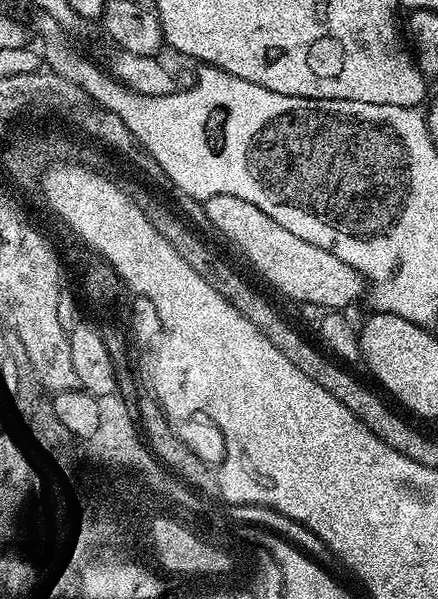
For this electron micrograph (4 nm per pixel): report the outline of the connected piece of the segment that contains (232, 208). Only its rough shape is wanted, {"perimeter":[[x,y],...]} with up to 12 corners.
{"perimeter":[[218,194],[205,218],[270,287],[348,310],[366,281],[333,252]]}

